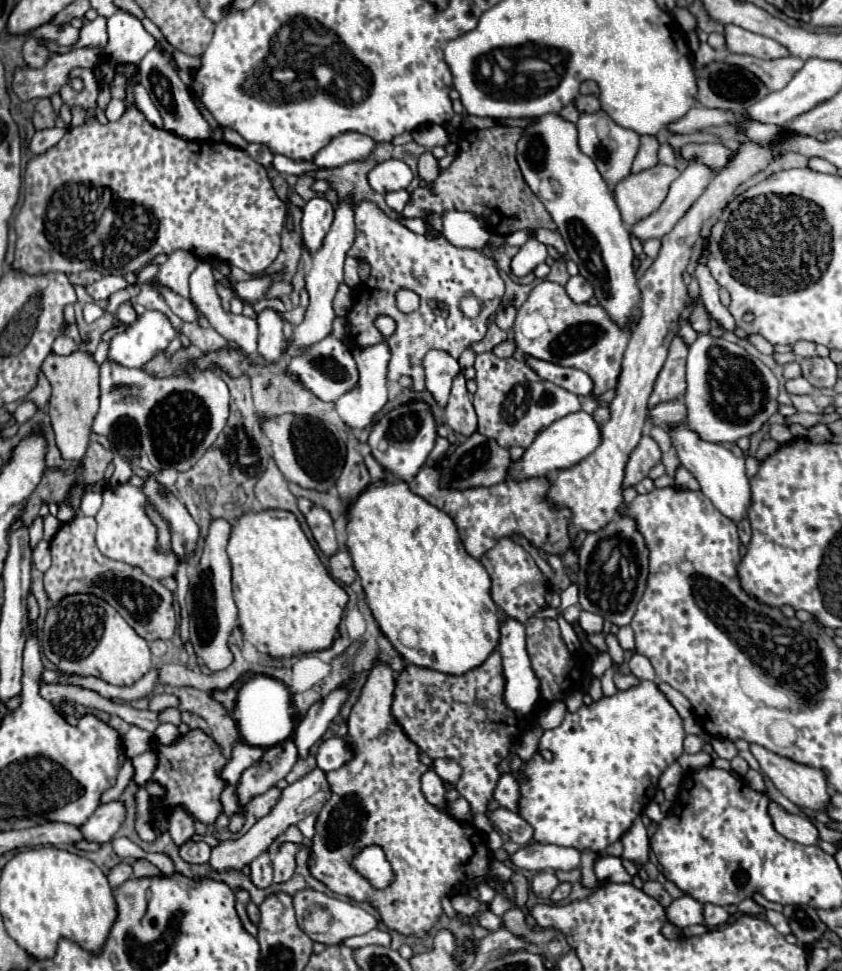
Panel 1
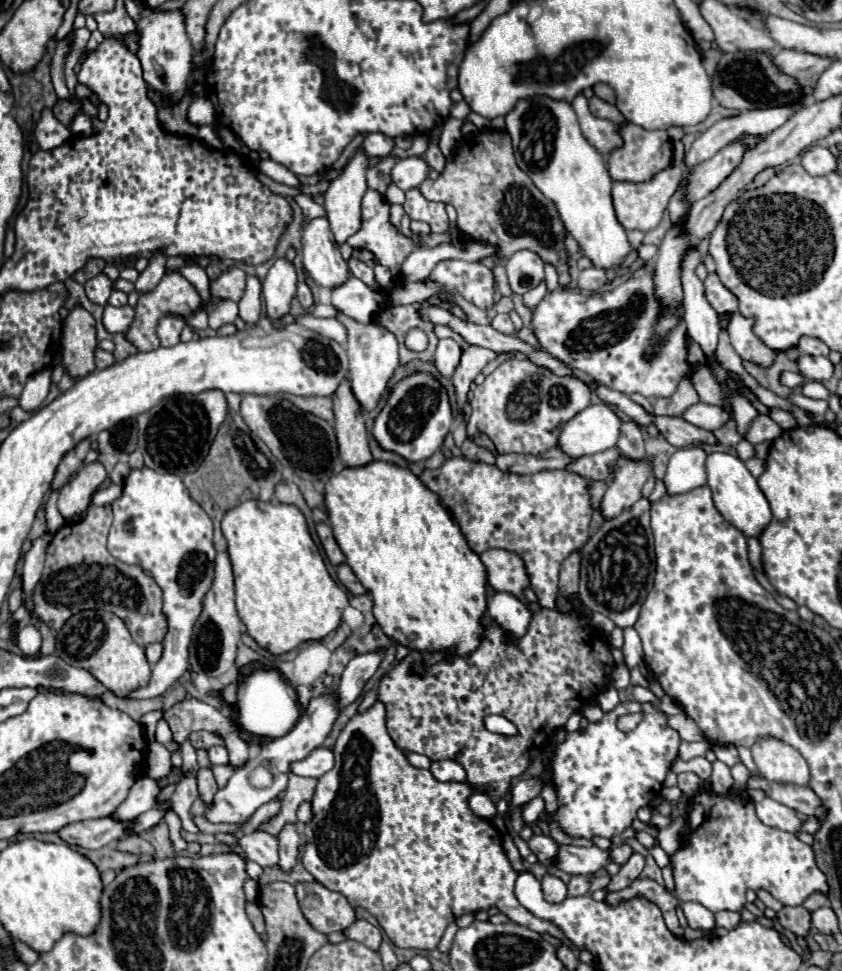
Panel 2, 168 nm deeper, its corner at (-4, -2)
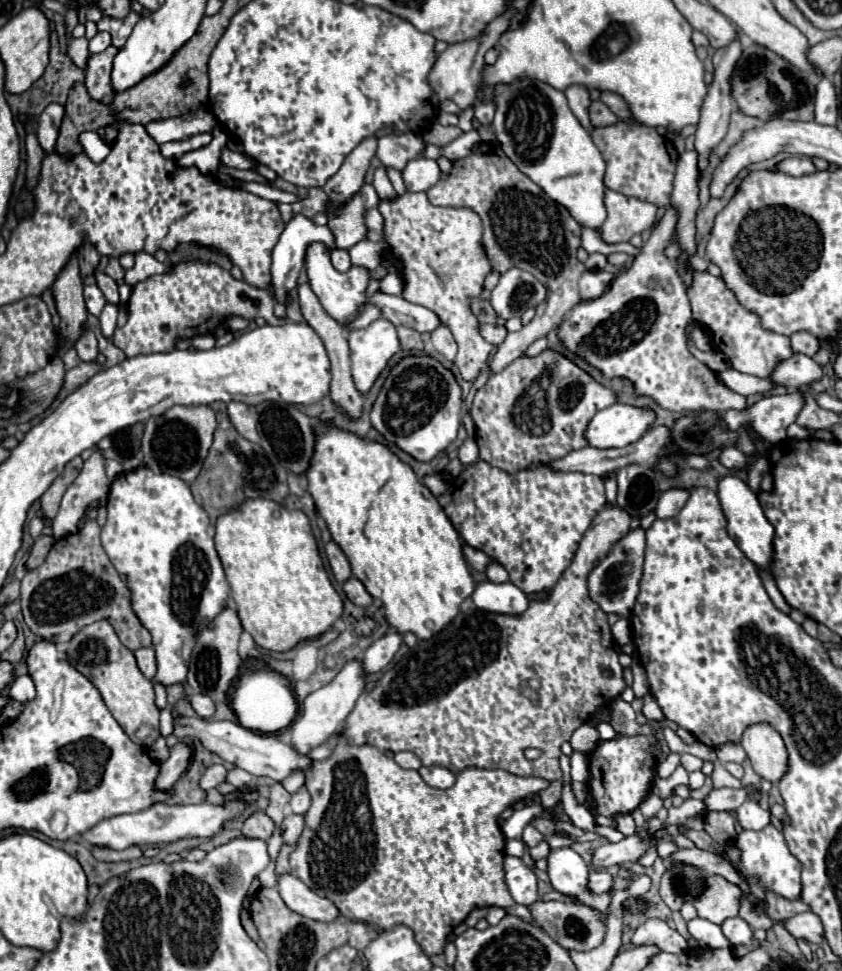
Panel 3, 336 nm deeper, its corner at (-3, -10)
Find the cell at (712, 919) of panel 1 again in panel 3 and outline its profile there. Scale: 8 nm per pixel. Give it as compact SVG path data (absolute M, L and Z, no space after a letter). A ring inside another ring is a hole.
M741 917L725 919L721 929L731 945L751 945L753 943L753 931Z

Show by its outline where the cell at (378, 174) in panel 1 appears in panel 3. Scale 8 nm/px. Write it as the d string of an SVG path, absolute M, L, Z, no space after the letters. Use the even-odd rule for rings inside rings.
M413 159L407 163L407 167L401 171L407 191L427 191L441 179L441 171L437 167L437 161L433 159Z

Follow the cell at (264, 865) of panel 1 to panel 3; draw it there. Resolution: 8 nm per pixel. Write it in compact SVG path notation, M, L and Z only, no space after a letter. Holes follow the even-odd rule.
M253 813L251 817L245 819L241 837L255 837L261 841L269 841L273 831L275 831L275 823L265 813Z

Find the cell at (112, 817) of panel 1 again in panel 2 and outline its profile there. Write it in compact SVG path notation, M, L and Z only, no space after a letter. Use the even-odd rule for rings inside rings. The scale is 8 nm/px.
M142 775L134 787L128 793L128 799L116 809L114 817L122 819L122 821L132 821L138 815L142 815L144 811L152 809L156 805L156 797L160 793L160 785L156 779Z

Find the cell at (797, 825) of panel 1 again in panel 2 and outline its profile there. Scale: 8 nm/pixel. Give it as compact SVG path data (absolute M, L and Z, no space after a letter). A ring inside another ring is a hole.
M764 797L760 803L756 803L756 815L764 825L770 825L788 833L796 833L802 825L794 809L780 805L778 801L772 801L770 797Z

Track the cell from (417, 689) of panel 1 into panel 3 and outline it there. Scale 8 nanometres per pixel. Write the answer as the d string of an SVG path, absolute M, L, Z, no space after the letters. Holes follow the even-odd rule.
M605 505L591 521L579 549L565 569L563 577L545 601L531 601L521 617L495 615L465 607L431 641L419 641L407 655L389 669L375 685L369 685L349 713L343 735L351 745L375 745L381 751L413 751L425 767L445 767L453 773L465 767L503 769L519 777L539 777L545 781L561 779L559 755L561 743L569 741L573 731L589 715L623 693L623 667L617 661L617 643L611 635L607 615L587 597L587 573L595 561L607 553L611 541L619 541L631 525L629 513L615 505ZM523 749L539 749L539 759L525 759Z

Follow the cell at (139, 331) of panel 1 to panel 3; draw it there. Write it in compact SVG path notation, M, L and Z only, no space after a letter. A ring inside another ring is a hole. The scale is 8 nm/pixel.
M105 305L105 309L103 309L103 313L101 313L101 317L99 317L99 321L101 321L101 333L109 339L109 337L113 337L113 331L115 331L115 327L117 327L117 305Z

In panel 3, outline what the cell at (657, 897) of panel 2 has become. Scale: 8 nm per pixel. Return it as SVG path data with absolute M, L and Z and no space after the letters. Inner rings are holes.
M537 901L531 905L531 913L537 921L537 925L563 949L575 949L575 951L593 951L605 941L607 921L605 917L587 907L587 905L575 905L575 903L563 903L563 901Z

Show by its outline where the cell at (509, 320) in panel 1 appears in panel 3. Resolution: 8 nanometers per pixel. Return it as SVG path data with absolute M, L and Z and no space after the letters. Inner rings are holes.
M479 325L479 333L483 335L485 341L493 345L501 345L509 331L505 329L505 325Z

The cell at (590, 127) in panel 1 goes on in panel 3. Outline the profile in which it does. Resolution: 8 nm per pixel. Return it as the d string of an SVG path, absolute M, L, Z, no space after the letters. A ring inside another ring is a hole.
M571 85L571 87L565 89L565 97L567 97L567 101L569 101L569 109L571 109L573 115L579 119L579 123L581 123L587 131L591 131L593 125L591 125L589 115L587 115L587 109L589 109L589 105L591 105L589 91L583 89L583 87L579 87L579 85Z

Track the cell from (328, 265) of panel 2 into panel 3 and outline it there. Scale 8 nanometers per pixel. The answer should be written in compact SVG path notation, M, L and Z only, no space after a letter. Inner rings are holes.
M311 243L307 247L307 255L305 255L305 267L307 267L307 277L309 277L309 285L313 289L313 293L319 297L323 309L337 319L339 323L347 323L357 315L357 309L361 303L367 301L365 295L365 287L369 283L369 275L365 269L361 267L351 267L349 273L339 273L333 263L331 263L331 253L329 247L325 243Z

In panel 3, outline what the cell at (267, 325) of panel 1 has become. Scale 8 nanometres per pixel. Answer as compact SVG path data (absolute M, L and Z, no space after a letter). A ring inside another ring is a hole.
M295 215L285 231L281 233L277 245L273 247L273 263L271 263L271 289L273 289L273 297L275 297L275 315L277 317L285 317L285 309L287 309L287 297L289 293L297 287L297 277L299 277L299 271L305 263L305 249L309 243L313 241L321 241L333 249L337 249L335 245L335 237L331 233L329 227L317 227L311 219L303 217L303 215Z

